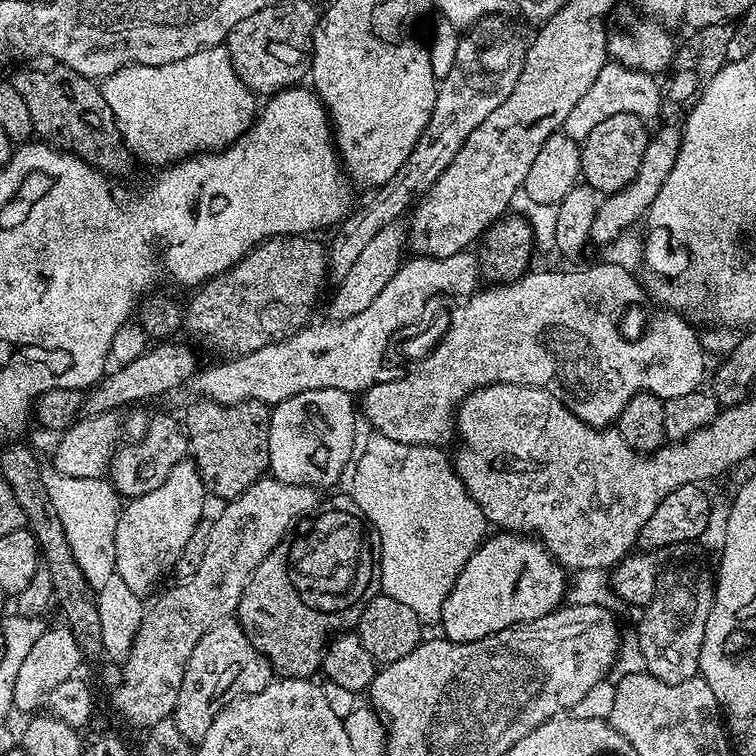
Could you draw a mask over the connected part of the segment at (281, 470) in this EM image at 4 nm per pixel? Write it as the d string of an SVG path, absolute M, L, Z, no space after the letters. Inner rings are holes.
M319 388L313 392L303 392L302 394L294 394L290 398L286 398L283 402L275 405L271 409L270 415L268 417L268 433L270 434L270 462L268 467L270 469L271 475L275 476L276 479L286 482L287 484L304 484L308 488L315 488L317 490L323 490L323 488L328 488L331 484L336 484L340 480L340 475L345 472L349 467L350 461L353 459L354 451L352 452L352 447L356 444L356 416L358 420L358 408L352 405L353 397L347 392L342 390L330 390L329 388Z

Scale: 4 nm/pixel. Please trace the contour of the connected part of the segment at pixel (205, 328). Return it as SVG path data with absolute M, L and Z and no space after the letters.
M312 234L303 236L282 236L269 238L247 252L232 268L213 276L205 284L199 285L191 293L186 315L182 324L189 328L200 340L213 344L220 352L228 352L229 357L245 356L262 346L270 346L279 340L292 336L313 319L312 311L320 300L320 291L326 287L328 279L328 253L323 240L315 240Z

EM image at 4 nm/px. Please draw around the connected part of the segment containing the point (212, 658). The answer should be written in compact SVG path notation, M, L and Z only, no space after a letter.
M220 620L210 631L202 634L202 638L198 638L198 646L194 646L190 662L186 662L182 686L178 690L178 702L170 719L178 726L182 738L186 738L193 746L198 745L202 738L206 738L210 722L218 718L227 704L262 691L273 679L272 665L252 645L250 638L246 638L239 620Z

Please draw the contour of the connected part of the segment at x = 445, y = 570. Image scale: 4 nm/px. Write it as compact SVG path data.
M372 434L372 437L364 444L364 453L357 455L354 460L352 472L352 489L350 495L352 500L358 506L358 510L362 510L362 514L366 514L366 518L372 524L372 530L376 533L378 547L380 549L380 586L383 595L402 602L402 606L410 606L410 610L414 610L414 614L418 614L418 618L425 624L437 623L442 614L442 606L446 602L446 598L450 594L450 590L454 586L454 582L458 578L458 574L466 566L466 562L470 558L470 554L476 552L477 548L484 543L486 533L489 531L490 525L482 514L482 510L478 506L478 502L474 502L474 498L470 498L470 494L466 490L466 486L458 478L453 461L439 447L431 444L407 444L406 442L396 442L394 438L388 438L379 434Z

